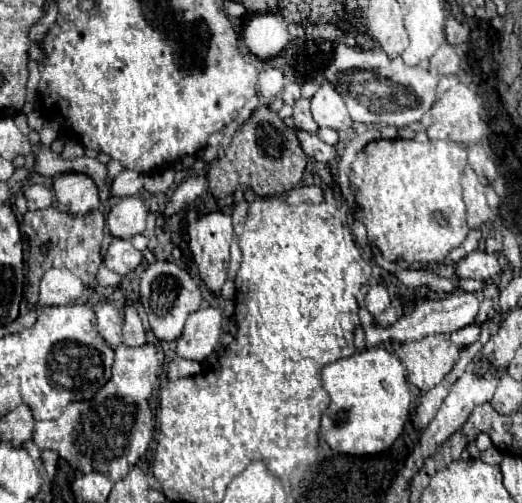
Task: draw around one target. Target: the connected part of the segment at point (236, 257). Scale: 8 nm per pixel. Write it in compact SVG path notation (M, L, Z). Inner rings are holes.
M235 238L233 244L231 244L231 264L229 264L229 278L231 278L231 280L233 280L235 274L237 274L239 262L241 262L241 250L239 250L239 246L237 246L237 238Z

